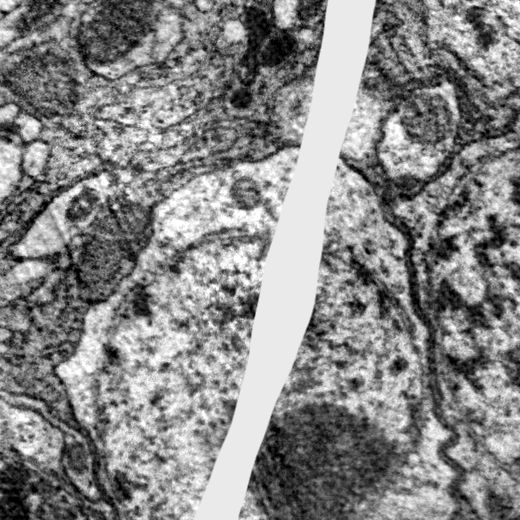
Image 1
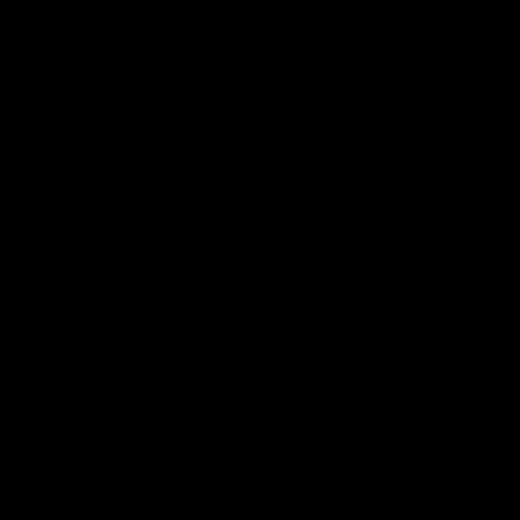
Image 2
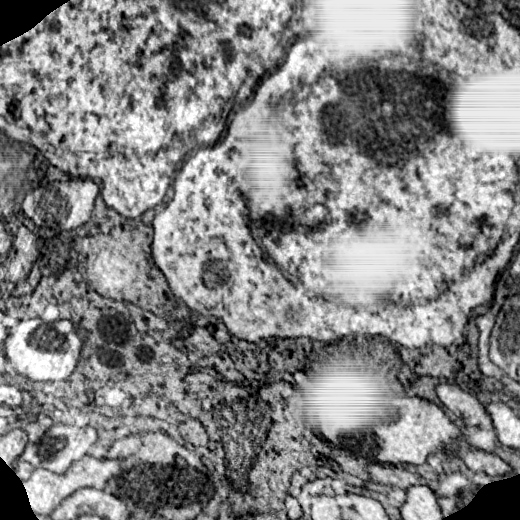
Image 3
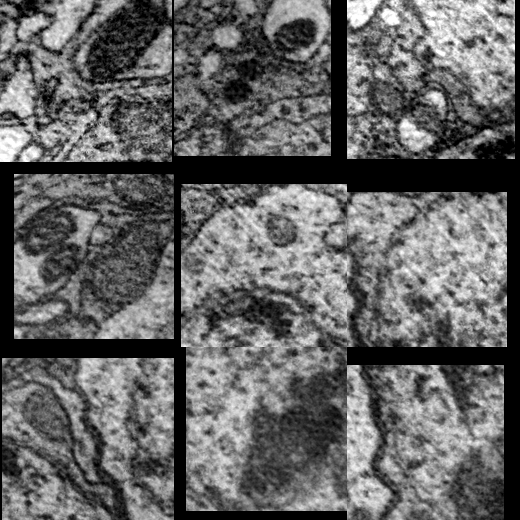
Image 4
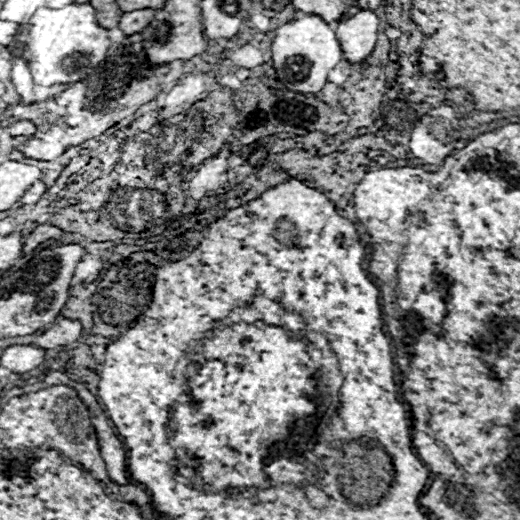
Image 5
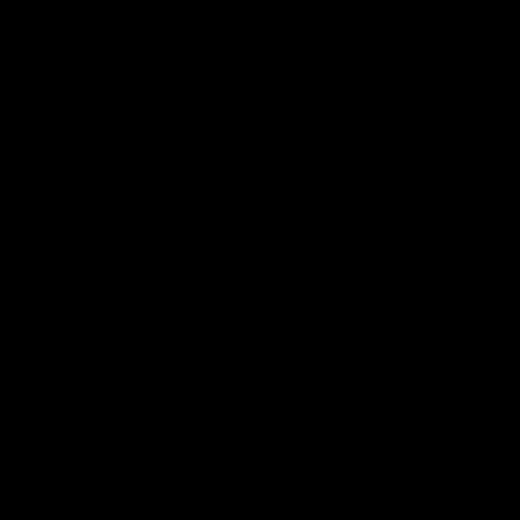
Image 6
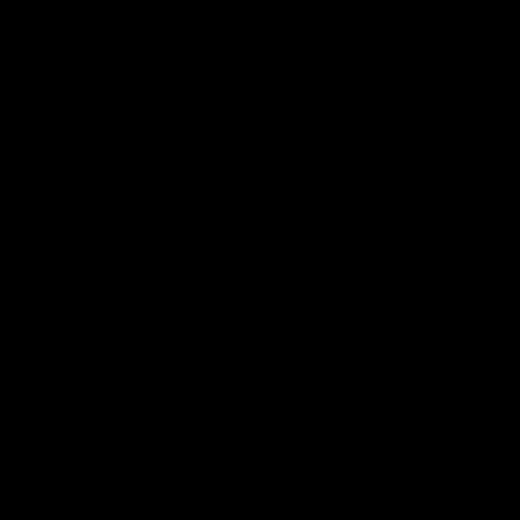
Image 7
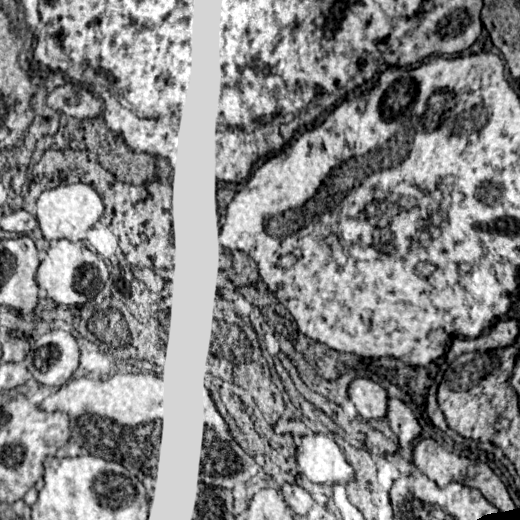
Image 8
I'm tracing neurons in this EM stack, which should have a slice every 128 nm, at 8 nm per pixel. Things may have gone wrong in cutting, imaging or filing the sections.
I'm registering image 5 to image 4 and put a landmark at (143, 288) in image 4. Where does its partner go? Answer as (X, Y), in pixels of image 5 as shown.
(141, 308)

